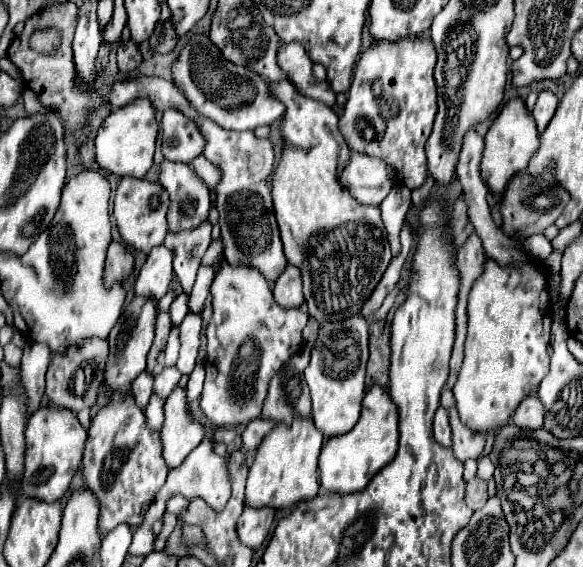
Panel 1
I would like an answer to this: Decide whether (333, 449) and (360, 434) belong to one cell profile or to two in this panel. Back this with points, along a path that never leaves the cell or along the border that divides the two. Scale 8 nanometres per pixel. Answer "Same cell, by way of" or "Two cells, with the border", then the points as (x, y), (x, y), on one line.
Same cell, by way of (346, 443)

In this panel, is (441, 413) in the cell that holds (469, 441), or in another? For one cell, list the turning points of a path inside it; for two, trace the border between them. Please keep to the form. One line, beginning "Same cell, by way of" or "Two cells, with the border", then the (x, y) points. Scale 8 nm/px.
Two cells, with the border (449, 410), (452, 439), (451, 447)

